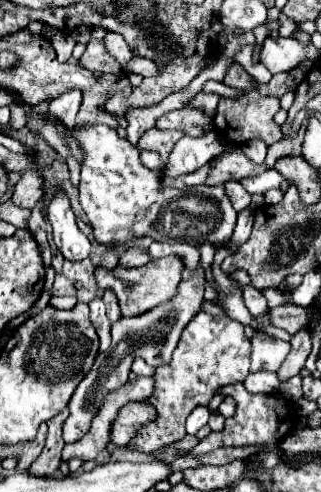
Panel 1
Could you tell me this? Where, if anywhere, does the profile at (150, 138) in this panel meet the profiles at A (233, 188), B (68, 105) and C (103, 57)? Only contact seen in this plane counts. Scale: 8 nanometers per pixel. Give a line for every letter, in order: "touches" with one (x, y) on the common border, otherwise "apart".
A: apart
B: apart
C: apart

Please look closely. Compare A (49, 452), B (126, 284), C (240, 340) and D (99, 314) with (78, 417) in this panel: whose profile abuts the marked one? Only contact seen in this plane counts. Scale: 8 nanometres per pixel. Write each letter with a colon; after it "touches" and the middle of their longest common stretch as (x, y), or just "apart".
A: touches (63, 424)
B: touches (161, 302)
C: touches (178, 340)
D: touches (110, 341)

